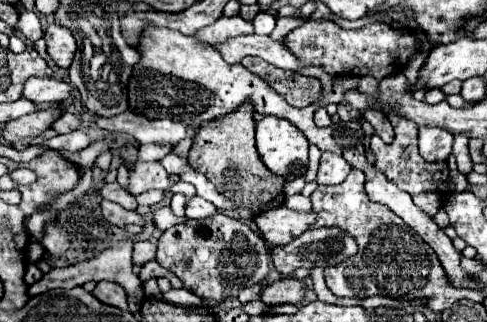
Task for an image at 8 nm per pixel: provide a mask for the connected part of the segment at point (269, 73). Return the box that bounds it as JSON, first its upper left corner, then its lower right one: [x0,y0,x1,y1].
[242,57,324,109]

